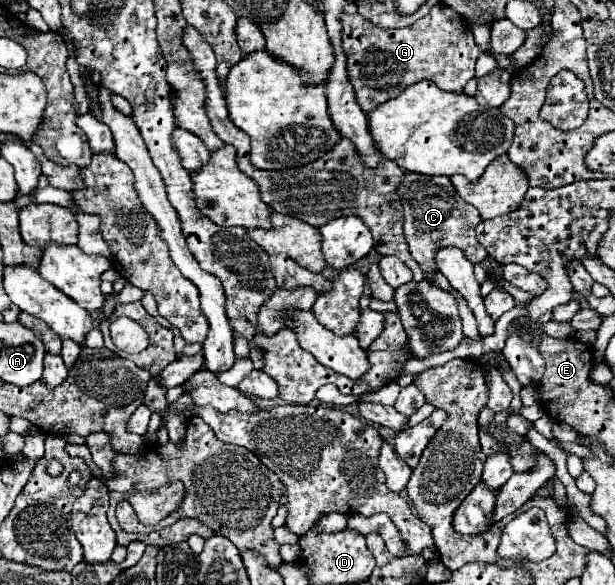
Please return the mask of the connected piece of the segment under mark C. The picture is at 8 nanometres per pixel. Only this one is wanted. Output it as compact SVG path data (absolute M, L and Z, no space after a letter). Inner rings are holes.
M408 172L400 186L400 198L404 206L404 234L410 246L410 254L420 264L428 282L434 282L434 274L438 272L434 256L440 248L460 248L472 264L484 262L488 258L488 252L484 250L484 246L480 246L476 238L476 226L482 222L482 218L474 206L462 202L450 178Z

